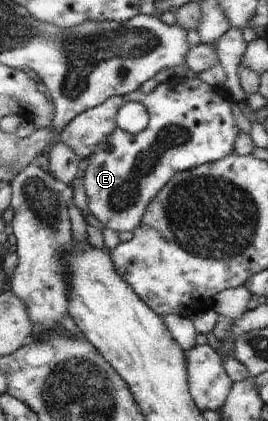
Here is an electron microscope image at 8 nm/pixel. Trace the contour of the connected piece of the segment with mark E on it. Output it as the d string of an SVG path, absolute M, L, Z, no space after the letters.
M177 77L164 84L158 84L149 93L137 90L125 96L127 102L143 104L150 115L147 129L138 134L127 133L119 126L115 128L108 141L98 145L95 152L87 158L87 166L83 179L83 187L88 195L90 213L105 227L113 231L130 231L133 233L144 220L148 205L159 195L160 191L179 172L191 171L203 164L210 164L231 155L235 149L237 136L241 131L237 128L231 97L223 88L213 87L193 78Z

